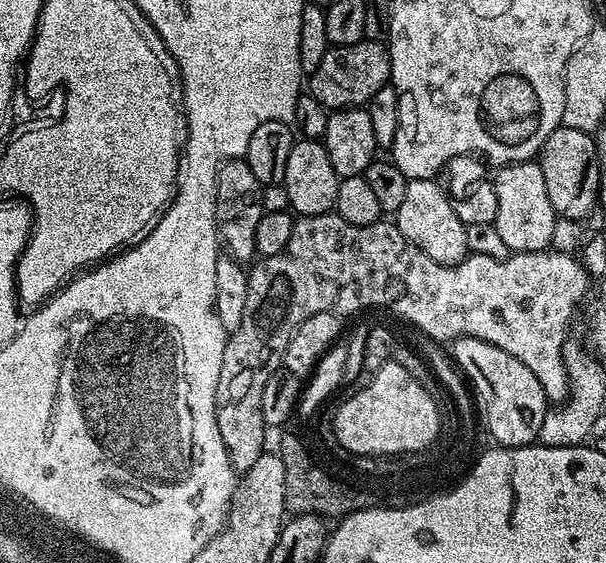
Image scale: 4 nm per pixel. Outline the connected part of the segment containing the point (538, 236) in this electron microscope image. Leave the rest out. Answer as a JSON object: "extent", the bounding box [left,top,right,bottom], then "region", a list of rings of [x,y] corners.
{"extent":[492,160,556,253],"region":[[[537,160],[514,161],[503,165],[492,177],[496,187],[496,219],[494,226],[500,239],[516,253],[541,253],[551,248],[554,239],[556,214],[552,203],[548,203],[548,191],[544,184],[544,171],[540,171]]]}

